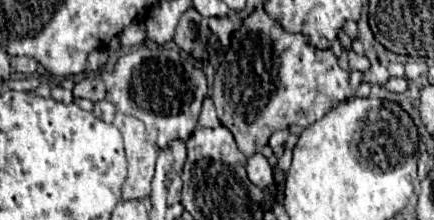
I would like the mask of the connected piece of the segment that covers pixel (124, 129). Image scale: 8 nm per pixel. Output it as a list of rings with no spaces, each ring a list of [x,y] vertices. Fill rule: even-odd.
[[[117,112],[113,118],[113,124],[123,134],[127,162],[129,162],[129,176],[123,184],[123,198],[125,200],[145,200],[151,192],[157,148],[149,144],[145,136],[145,124],[141,124],[141,120]]]

